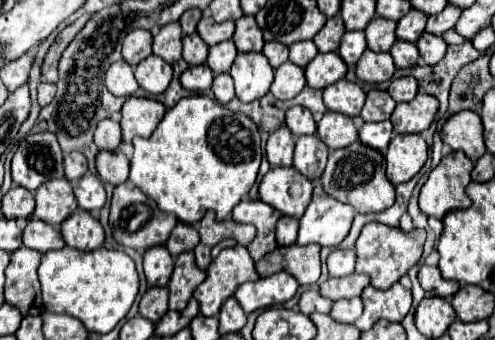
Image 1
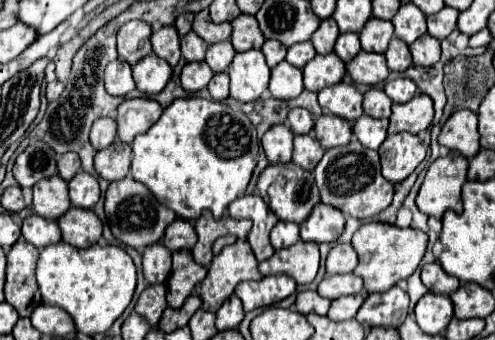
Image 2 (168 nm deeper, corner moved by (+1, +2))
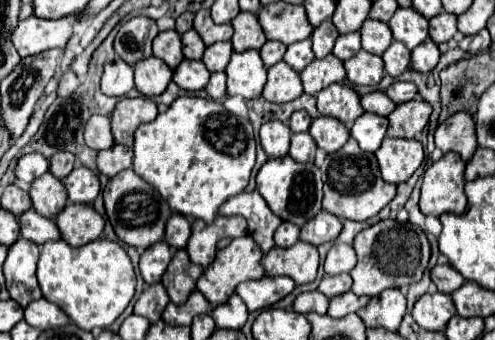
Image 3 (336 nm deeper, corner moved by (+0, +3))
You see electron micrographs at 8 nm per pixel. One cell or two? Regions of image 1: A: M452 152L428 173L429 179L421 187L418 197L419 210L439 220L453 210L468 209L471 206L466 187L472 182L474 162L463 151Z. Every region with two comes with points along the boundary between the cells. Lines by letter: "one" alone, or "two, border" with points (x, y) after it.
A: one

